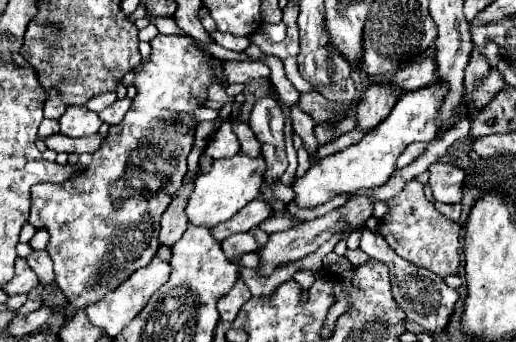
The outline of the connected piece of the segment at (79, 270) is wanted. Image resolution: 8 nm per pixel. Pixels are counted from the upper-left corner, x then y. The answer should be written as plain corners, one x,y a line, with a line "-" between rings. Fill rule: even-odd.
156,36
152,42
152,52
146,62
140,62
140,66
132,68
136,74
132,86
136,86
136,96
132,100
130,110
126,112
124,120
116,126
110,126
108,136
104,138
104,144
92,154
92,162
84,172
72,180
66,180
62,184
36,184
32,188
32,210
30,210
30,224
34,228
46,228
50,234
46,252
52,258
54,264
54,276
56,284
64,292
68,304
72,310
82,310
88,304
94,304
96,300
102,300
112,288
118,288
132,272
138,268
150,264
150,260
158,252
158,232
160,232
160,216
164,208
172,202
172,194
180,188
182,178
186,174
186,158
194,146
194,128
198,122
194,120
194,110
202,108
206,104
206,92
210,84
228,86
222,74
220,60
214,60
212,56
202,54
190,36
-
180,120
186,120
186,124
180,124
-
154,180
166,180
166,194
160,194
160,182
152,186
-
116,196
138,196
138,198
124,198
124,200
112,200
-
122,202
120,208
116,204
-
116,226
124,226
122,232
136,232
136,246
126,248
116,254
108,248
114,248
112,230

